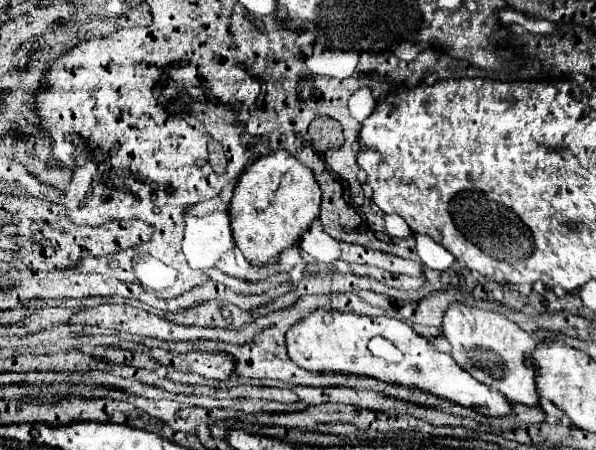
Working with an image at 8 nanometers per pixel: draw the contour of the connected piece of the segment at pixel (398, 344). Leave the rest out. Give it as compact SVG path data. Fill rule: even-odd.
M317 308L295 322L285 334L285 340L291 360L305 370L369 374L387 382L429 390L463 406L475 406L477 410L491 416L501 416L509 412L507 398L477 382L469 372L459 368L449 354L437 352L427 342L427 338L419 336L417 332L413 332L413 328L397 318L363 316L351 310ZM373 338L381 338L379 348L371 348Z

